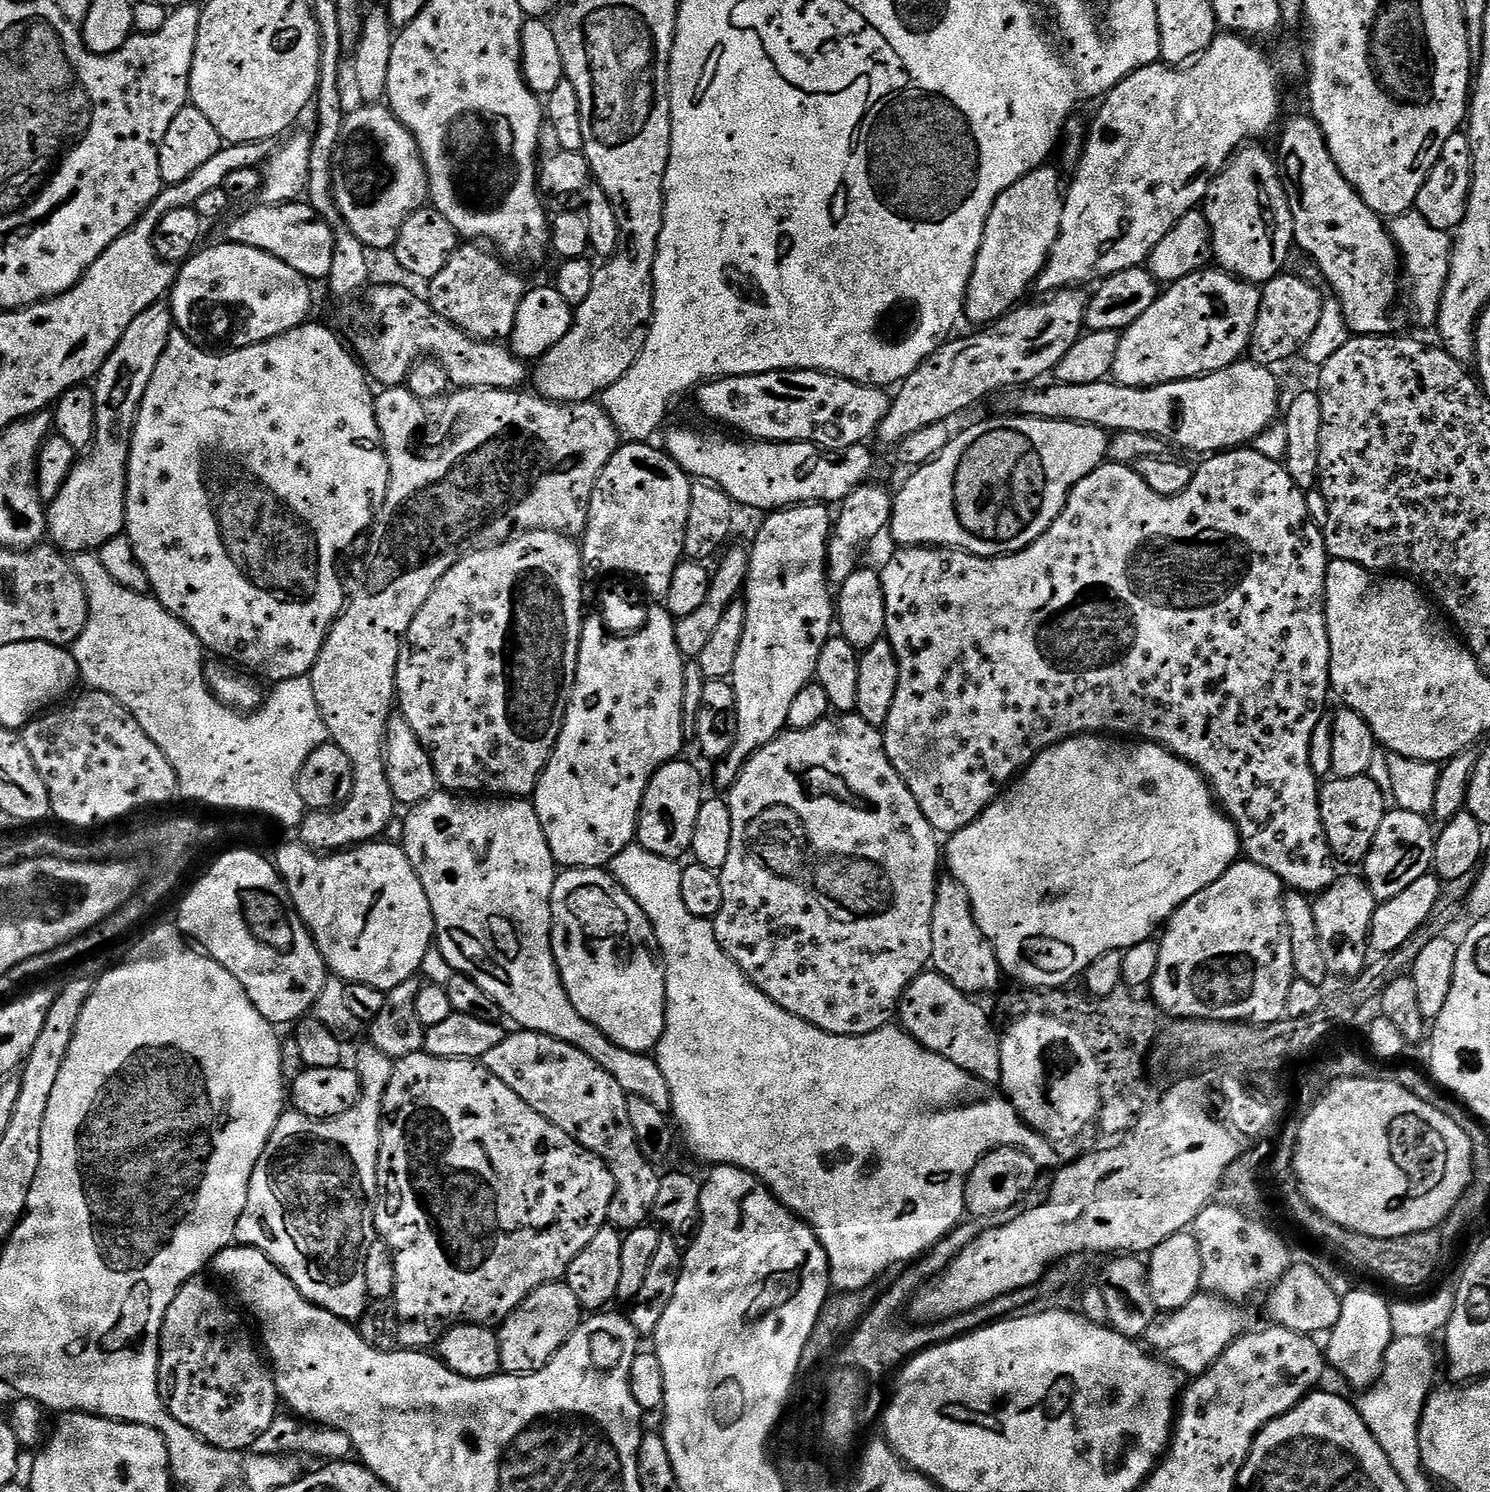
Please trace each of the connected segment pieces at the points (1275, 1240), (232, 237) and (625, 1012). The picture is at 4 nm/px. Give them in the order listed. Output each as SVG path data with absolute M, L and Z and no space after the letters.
M1213 1202L1198 1214L1194 1235L1202 1250L1201 1289L1233 1302L1244 1302L1255 1292L1263 1293L1282 1279L1294 1263L1288 1244L1272 1228L1259 1224L1249 1213Z
M293 202L282 204L258 203L257 208L248 208L241 216L236 216L228 224L227 239L233 244L242 246L254 246L298 270L309 281L323 281L331 274L331 263L334 262L335 234L333 227L319 216L308 202Z
M570 868L557 875L552 891L552 953L566 994L588 1022L631 1052L651 1053L664 1033L666 978L663 963L653 951L655 948L656 931L652 923L638 902L612 877L611 871Z

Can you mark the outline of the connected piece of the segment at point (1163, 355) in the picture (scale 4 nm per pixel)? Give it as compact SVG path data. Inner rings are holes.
M1201 270L1169 283L1168 288L1157 295L1156 300L1128 328L1119 333L1118 354L1114 354L1111 379L1122 386L1153 388L1159 384L1169 384L1175 380L1193 380L1207 372L1217 372L1237 363L1240 356L1249 351L1252 326L1256 321L1260 293L1257 285L1249 284L1230 272Z

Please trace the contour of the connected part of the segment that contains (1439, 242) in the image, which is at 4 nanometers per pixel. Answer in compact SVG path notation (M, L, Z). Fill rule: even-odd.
M1415 210L1393 217L1390 222L1390 233L1402 255L1405 277L1407 281L1409 278L1412 286L1412 306L1422 325L1435 325L1440 311L1441 295L1448 280L1451 235L1434 229L1434 226L1430 226Z

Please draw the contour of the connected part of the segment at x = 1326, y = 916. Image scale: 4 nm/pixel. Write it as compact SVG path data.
M1341 875L1326 891L1315 897L1312 905L1314 922L1318 922L1318 942L1322 942L1322 955L1333 977L1355 978L1363 972L1370 960L1368 935L1378 902L1368 881L1356 876Z

